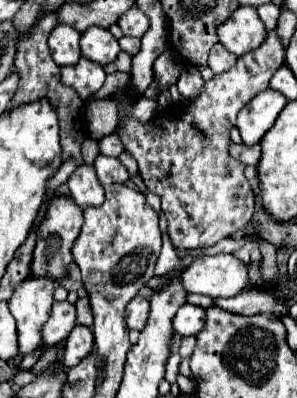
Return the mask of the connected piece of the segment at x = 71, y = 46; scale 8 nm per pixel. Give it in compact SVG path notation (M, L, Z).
M58 24L48 40L52 58L58 66L74 66L80 60L80 48L78 48L80 32L74 32L74 28L66 24Z

